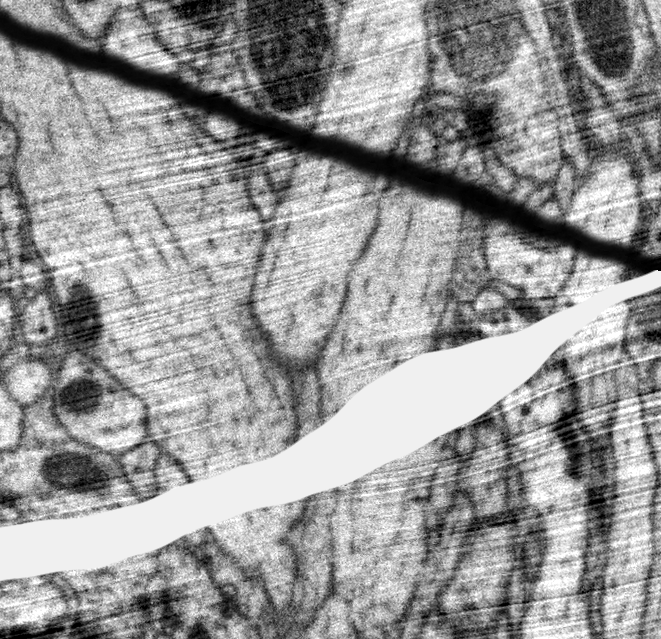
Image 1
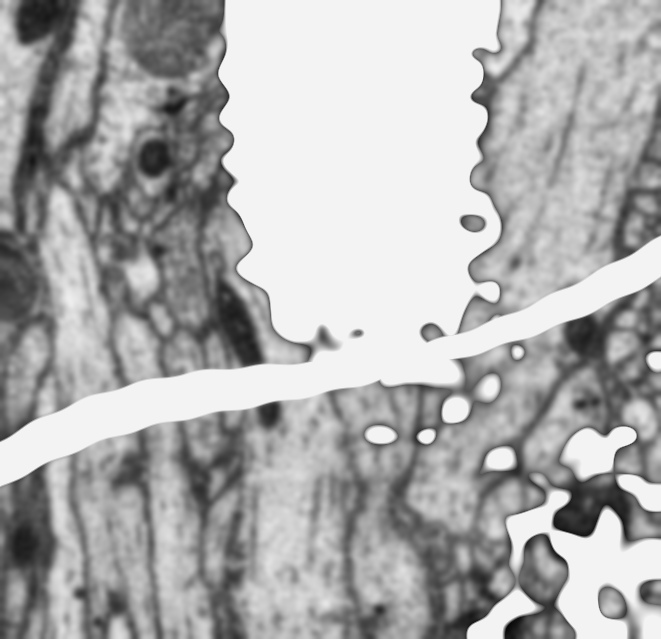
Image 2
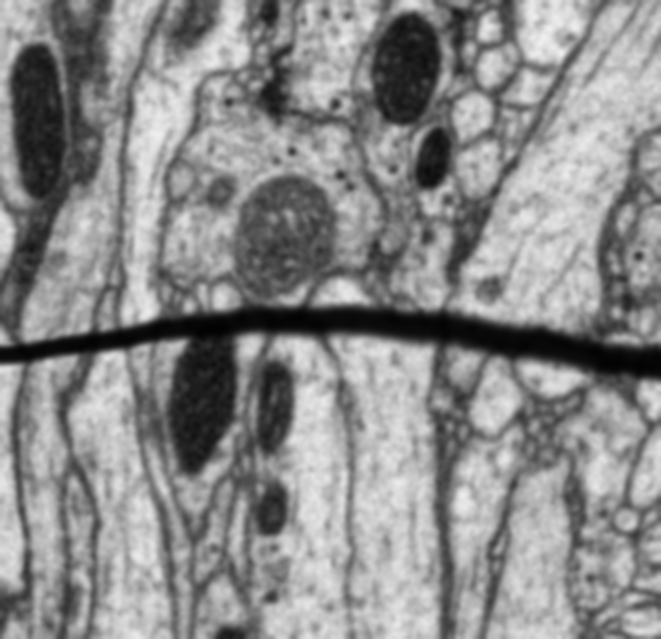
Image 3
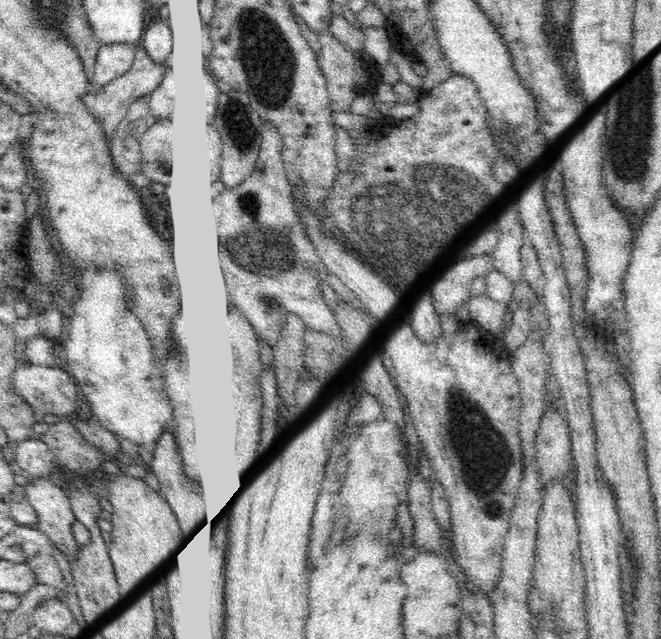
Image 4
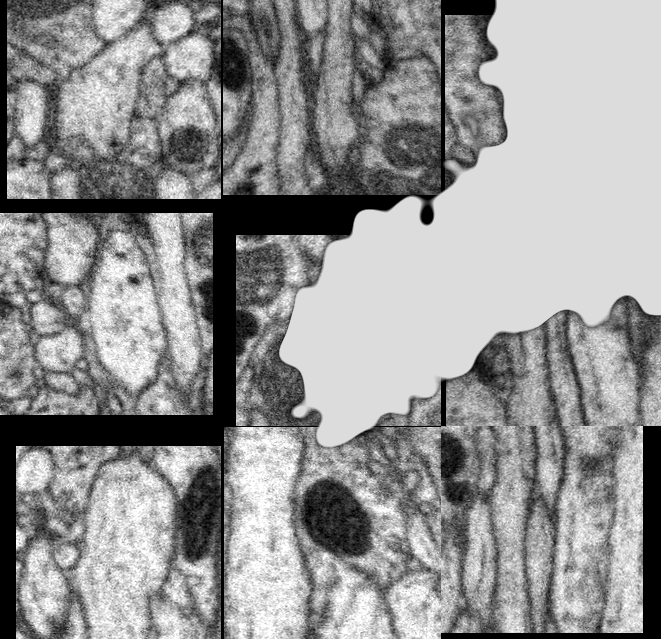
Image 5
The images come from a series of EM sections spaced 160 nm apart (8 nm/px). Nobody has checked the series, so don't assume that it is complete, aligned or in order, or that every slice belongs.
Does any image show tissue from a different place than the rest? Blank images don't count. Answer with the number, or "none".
none

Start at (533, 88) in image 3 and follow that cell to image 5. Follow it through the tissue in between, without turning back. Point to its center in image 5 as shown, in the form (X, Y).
(116, 13)

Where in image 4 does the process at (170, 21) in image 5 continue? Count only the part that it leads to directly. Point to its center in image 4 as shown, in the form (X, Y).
(158, 40)

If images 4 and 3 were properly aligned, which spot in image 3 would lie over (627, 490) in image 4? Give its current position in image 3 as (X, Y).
(48, 454)

